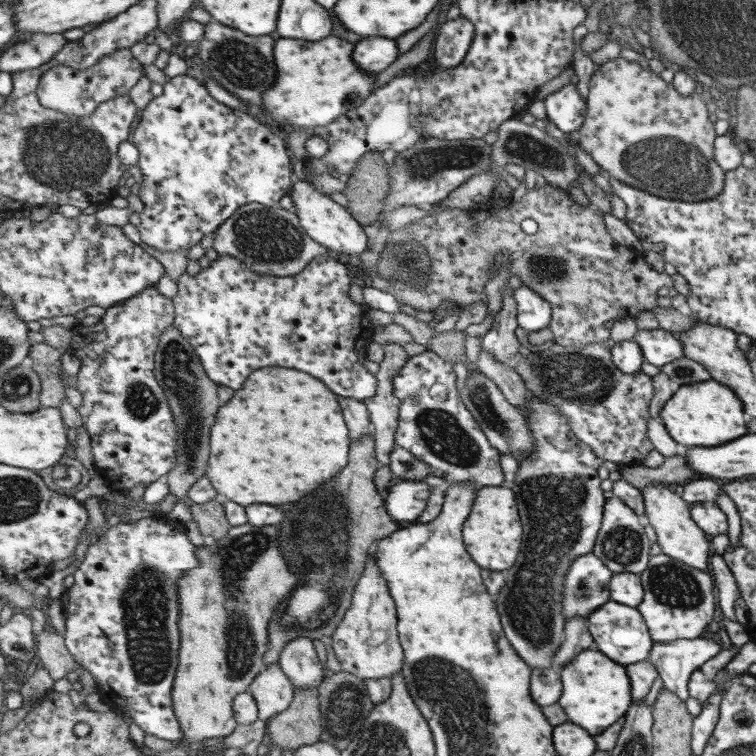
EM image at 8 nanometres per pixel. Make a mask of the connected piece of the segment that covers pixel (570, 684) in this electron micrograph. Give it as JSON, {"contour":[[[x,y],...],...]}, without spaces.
{"contour":[[[585,650],[577,654],[563,670],[563,696],[559,704],[565,708],[571,722],[583,726],[591,733],[591,736],[599,736],[609,726],[617,723],[617,720],[634,704],[632,697],[632,682],[627,676],[625,665],[617,664],[606,654],[597,650]]]}

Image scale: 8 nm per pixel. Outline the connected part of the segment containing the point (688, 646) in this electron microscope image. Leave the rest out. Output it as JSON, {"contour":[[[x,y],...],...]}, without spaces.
{"contour":[[[703,636],[679,639],[674,643],[655,643],[648,660],[657,667],[664,688],[685,700],[691,673],[723,648],[719,639],[716,642]]]}

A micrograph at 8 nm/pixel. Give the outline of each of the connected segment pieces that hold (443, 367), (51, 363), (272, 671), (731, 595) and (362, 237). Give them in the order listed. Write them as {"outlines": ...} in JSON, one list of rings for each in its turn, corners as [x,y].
{"outlines":[[[[426,350],[413,355],[393,380],[394,395],[402,400],[396,432],[399,447],[410,450],[419,460],[444,472],[447,489],[458,484],[501,486],[506,480],[502,469],[502,452],[490,443],[477,417],[466,407],[457,390],[457,374],[453,363]]],[[[35,343],[32,346],[29,363],[42,380],[42,408],[59,408],[67,400],[66,386],[73,384],[73,379],[61,369],[62,353],[62,350],[46,343]]],[[[277,663],[261,671],[249,692],[258,704],[259,719],[268,722],[294,702],[296,689],[290,676]]],[[[711,553],[710,563],[711,568],[709,570],[715,577],[715,588],[719,590],[718,606],[722,612],[721,616],[733,622],[735,621],[734,601],[741,596],[737,591],[735,579],[733,579],[732,572],[720,554]]],[[[296,179],[290,194],[294,202],[293,209],[298,214],[303,228],[310,234],[311,238],[319,244],[323,244],[333,254],[340,258],[342,254],[361,254],[369,248],[369,235],[363,233],[363,228],[358,220],[347,208],[337,204],[327,193],[320,191],[309,181]]]]}

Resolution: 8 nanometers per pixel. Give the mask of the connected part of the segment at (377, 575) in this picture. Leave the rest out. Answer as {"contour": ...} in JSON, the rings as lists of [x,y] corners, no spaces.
{"contour":[[[370,555],[369,562],[358,588],[355,589],[351,609],[330,638],[341,669],[365,680],[391,678],[402,672],[401,668],[405,664],[405,654],[397,632],[397,604],[391,596],[389,582],[383,578],[383,572],[379,570],[375,557]]]}

